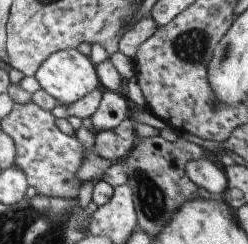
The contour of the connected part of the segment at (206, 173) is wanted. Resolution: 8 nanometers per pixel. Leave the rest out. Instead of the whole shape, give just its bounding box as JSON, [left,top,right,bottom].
[186,155,226,196]

